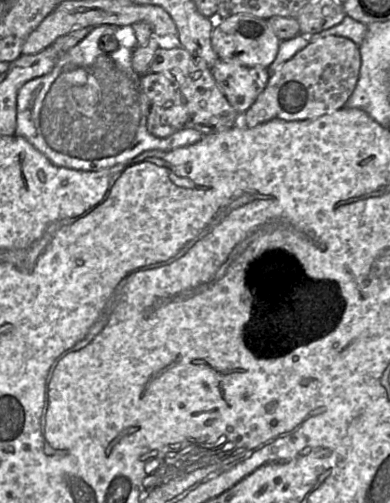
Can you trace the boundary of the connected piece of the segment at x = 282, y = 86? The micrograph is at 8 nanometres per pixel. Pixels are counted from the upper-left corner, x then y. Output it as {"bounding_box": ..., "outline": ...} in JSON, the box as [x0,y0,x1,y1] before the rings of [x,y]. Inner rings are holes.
{"bounding_box":[240,36,359,127],"outline":[[[327,36],[309,43],[271,74],[263,92],[240,114],[240,123],[256,127],[268,122],[303,122],[344,107],[359,78],[359,46],[340,36]]]}

